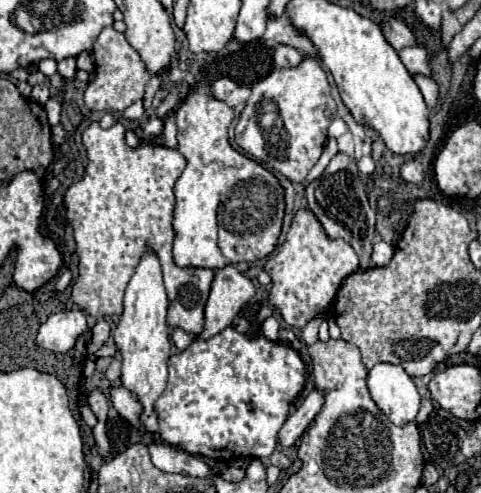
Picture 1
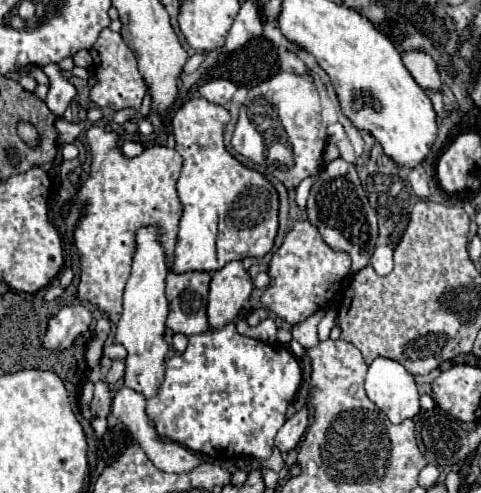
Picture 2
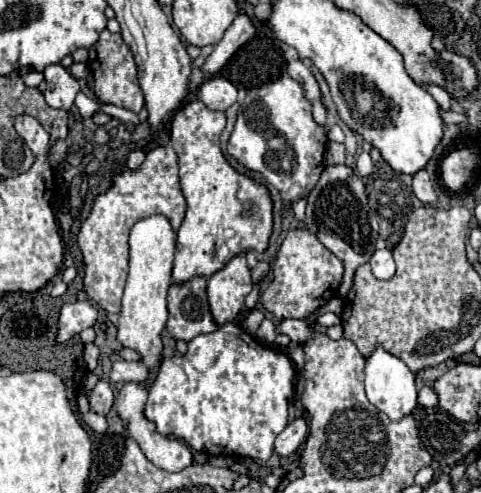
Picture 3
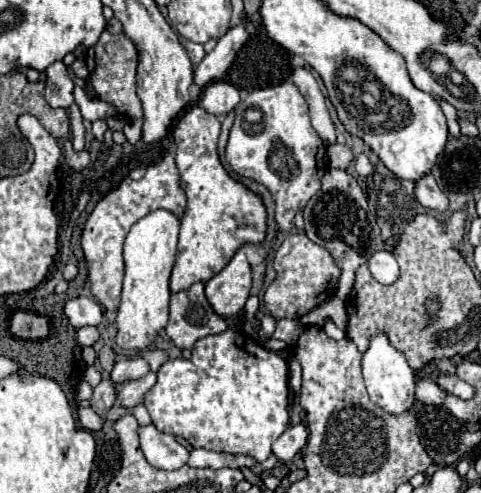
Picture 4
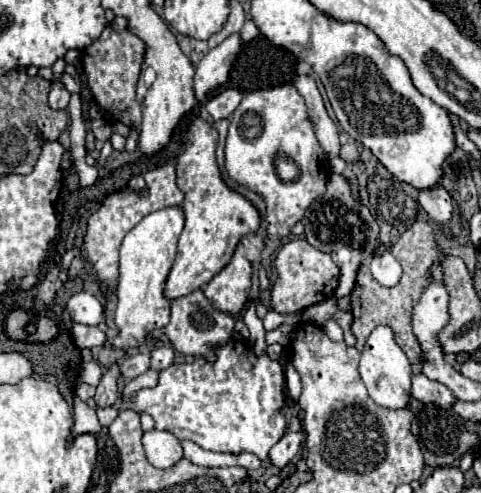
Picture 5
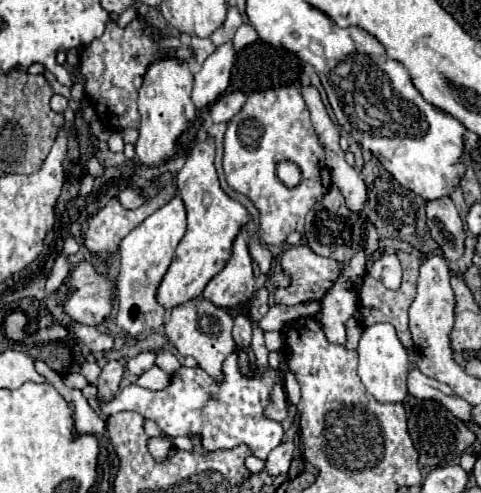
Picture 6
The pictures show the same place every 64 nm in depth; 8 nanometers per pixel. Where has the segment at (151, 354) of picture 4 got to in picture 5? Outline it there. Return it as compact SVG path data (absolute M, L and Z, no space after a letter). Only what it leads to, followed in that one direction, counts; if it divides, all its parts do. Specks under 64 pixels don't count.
M156 348L152 350L152 368L154 370L164 370L170 368L174 364L174 352L170 352L170 348Z

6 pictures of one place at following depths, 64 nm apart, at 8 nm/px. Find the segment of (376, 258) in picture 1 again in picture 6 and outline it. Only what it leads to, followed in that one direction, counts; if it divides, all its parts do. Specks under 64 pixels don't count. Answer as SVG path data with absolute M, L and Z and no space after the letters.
M382 254L370 268L368 272L372 278L380 280L386 288L396 290L400 288L400 280L402 280L402 266L396 254Z

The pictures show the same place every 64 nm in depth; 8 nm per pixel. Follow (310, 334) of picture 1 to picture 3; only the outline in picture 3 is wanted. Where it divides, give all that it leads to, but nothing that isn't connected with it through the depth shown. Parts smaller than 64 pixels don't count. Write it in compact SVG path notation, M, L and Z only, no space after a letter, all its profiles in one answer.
M282 320L276 330L278 334L286 334L288 338L294 338L296 342L304 344L312 334L312 324L308 326L306 320Z

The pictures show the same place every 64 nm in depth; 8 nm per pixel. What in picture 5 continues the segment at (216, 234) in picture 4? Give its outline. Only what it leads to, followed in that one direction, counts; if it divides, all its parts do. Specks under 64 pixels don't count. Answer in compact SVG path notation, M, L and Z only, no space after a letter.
M198 116L186 130L184 138L186 138L184 144L188 148L180 154L176 174L178 174L178 188L184 192L182 208L186 216L186 226L178 242L176 260L164 286L164 298L168 300L178 300L180 296L188 296L196 288L208 284L208 280L212 280L212 276L216 276L220 268L228 264L238 240L260 226L258 210L246 198L232 192L220 178L214 154L218 132Z

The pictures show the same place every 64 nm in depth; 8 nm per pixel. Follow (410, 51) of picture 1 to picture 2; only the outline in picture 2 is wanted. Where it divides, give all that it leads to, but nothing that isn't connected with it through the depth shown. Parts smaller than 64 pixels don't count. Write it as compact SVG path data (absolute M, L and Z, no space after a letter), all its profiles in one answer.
M406 52L406 54L402 54L402 60L404 60L404 66L410 70L412 78L418 82L420 88L434 90L434 92L442 94L440 74L436 70L434 60L428 54L424 54L424 52Z

